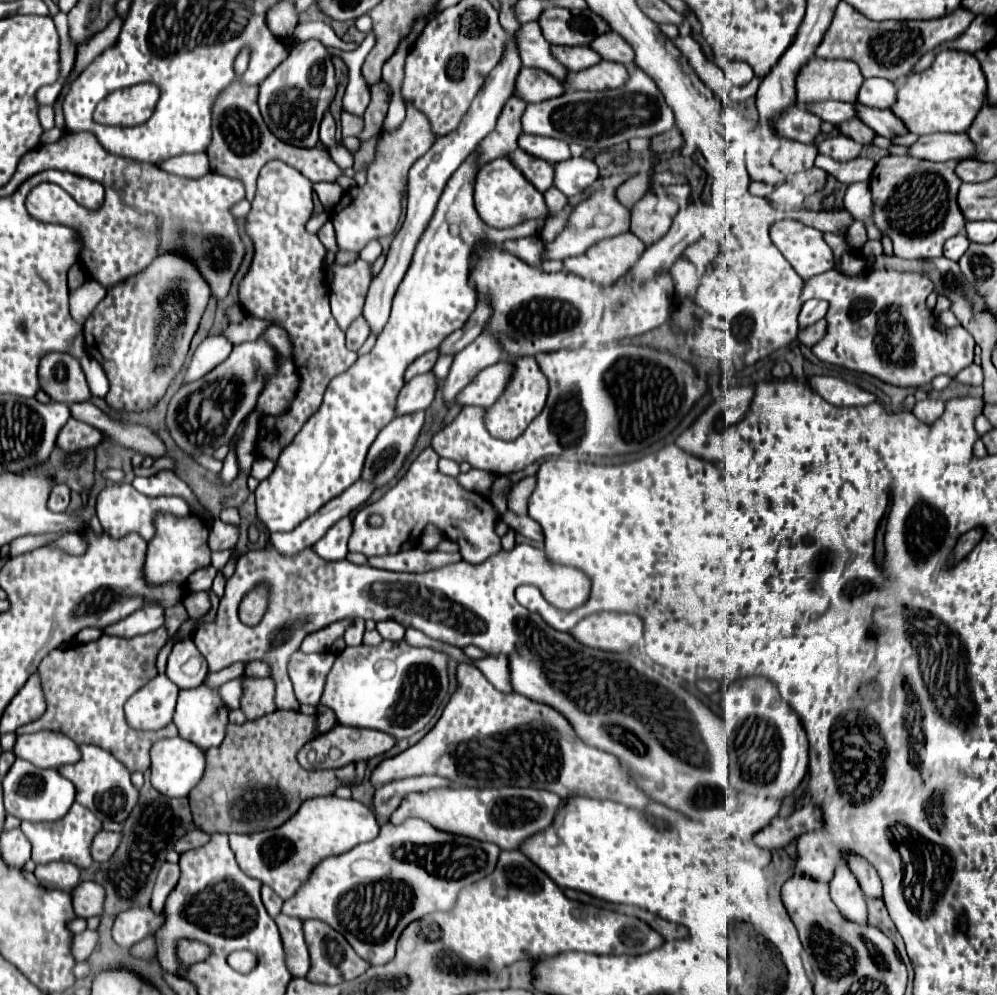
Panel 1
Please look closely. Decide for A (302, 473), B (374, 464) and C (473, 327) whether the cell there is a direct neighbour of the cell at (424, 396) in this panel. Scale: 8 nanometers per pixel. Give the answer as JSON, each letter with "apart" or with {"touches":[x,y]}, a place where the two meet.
{"A":{"touches":[397,398]},"B":{"touches":[410,412]},"C":"apart"}

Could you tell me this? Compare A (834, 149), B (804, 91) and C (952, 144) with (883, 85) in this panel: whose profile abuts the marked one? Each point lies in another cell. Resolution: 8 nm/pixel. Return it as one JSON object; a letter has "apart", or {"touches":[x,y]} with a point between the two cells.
{"A":"apart","B":{"touches":[859,89]},"C":"apart"}

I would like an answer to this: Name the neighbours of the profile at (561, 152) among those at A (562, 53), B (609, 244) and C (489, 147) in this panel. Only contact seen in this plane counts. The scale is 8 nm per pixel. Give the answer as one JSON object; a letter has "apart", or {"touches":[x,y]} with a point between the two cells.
{"A":"apart","B":"apart","C":{"touches":[517,140]}}

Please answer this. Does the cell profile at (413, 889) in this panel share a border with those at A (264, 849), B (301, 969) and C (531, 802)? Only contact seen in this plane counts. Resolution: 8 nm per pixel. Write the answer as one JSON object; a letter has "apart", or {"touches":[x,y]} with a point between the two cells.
{"A":{"touches":[332,855]},"B":{"touches":[292,916]},"C":{"touches":[447,832]}}

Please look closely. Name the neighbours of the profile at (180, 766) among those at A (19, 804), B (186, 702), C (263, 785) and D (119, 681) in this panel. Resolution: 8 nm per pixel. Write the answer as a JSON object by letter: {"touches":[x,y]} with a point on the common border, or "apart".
{"A":"apart","B":{"touches":[191,742]},"C":{"touches":[202,775]},"D":{"touches":[151,746]}}

